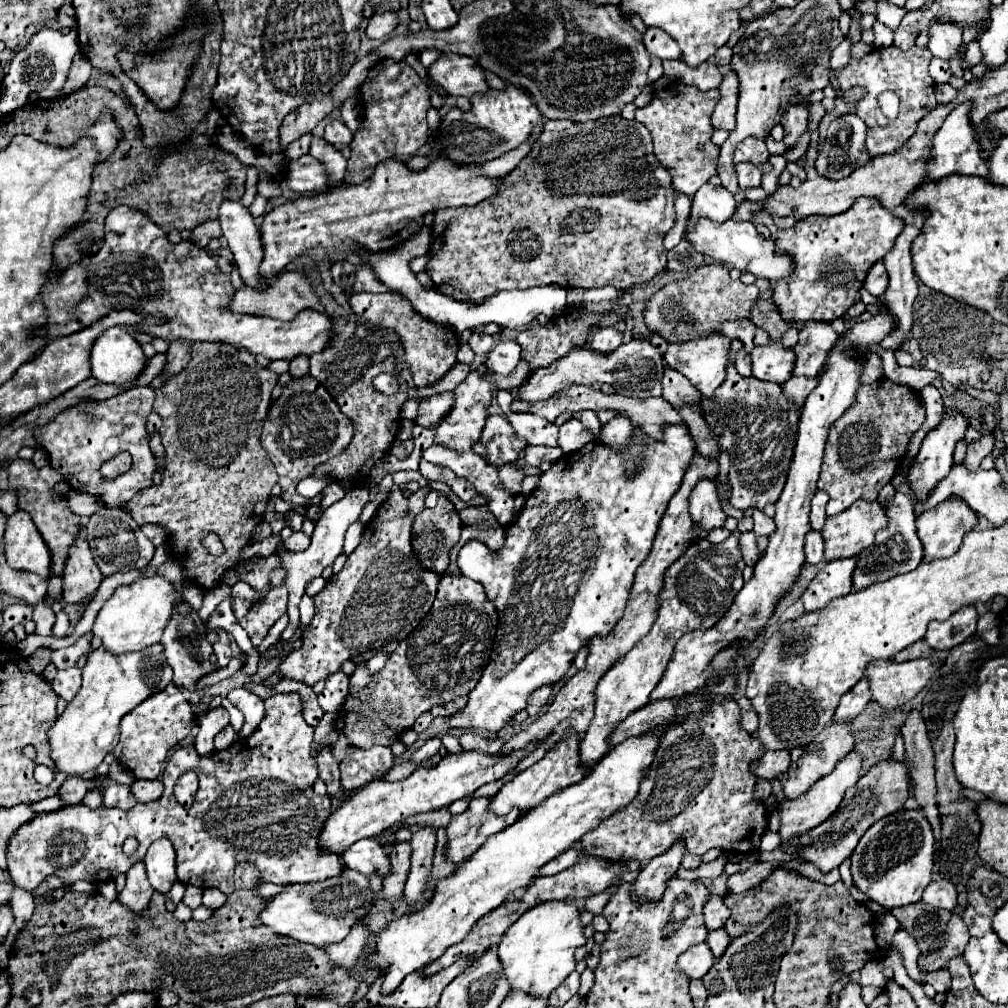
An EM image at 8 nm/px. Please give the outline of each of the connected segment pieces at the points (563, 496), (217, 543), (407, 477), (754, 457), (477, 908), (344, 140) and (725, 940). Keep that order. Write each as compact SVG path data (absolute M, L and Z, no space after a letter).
M668 427L668 431L664 431L664 443L636 429L634 437L648 441L648 451L640 459L640 469L634 477L624 475L622 455L616 455L600 441L592 441L588 447L568 457L562 455L540 475L536 491L526 497L524 509L516 521L506 527L504 547L490 553L490 561L480 561L480 551L474 549L474 543L462 547L458 567L466 577L484 585L486 597L498 611L498 629L490 663L478 685L470 691L470 701L464 711L450 717L452 727L466 731L500 731L518 711L526 709L532 691L560 681L568 673L576 653L586 647L592 637L608 635L618 623L632 589L634 573L648 557L662 515L672 495L680 489L684 471L692 461L692 451L696 451L686 427Z
M209 533L205 535L204 539L202 540L202 545L208 549L209 553L215 556L218 556L225 552L224 546L215 533Z
M397 471L392 474L394 484L398 486L405 485L411 481L416 481L420 487L427 484L426 479L420 475L419 471Z
M732 341L732 351L730 351L730 365L728 365L728 375L726 381L716 389L714 397L708 399L704 397L700 401L700 411L704 415L704 421L708 427L712 427L714 439L720 443L720 453L730 455L730 485L732 485L732 499L730 503L738 509L764 509L768 503L776 503L786 477L790 469L790 461L794 455L794 445L796 445L796 431L798 431L798 419L802 407L790 407L788 397L782 393L782 387L776 383L764 383L756 377L742 377L736 367L734 367L734 355L742 349L740 341Z
M664 731L658 735L648 733L612 747L610 753L606 753L606 757L602 757L602 761L582 779L582 783L558 791L552 795L552 799L528 811L514 825L488 837L470 859L456 865L450 875L438 879L434 895L422 911L390 921L386 929L376 935L376 945L366 959L370 969L384 975L382 993L394 993L406 975L430 965L448 947L460 943L480 917L504 903L510 891L528 887L542 865L562 855L584 833L592 831L600 821L608 819L620 807L630 803L630 799L636 795L640 779L644 777L644 771L654 759L654 751L662 735Z
M332 121L330 125L326 125L326 133L324 133L324 139L334 145L336 149L342 149L346 145L350 145L352 141L352 131L342 123L342 121Z
M716 929L716 931L708 933L706 943L710 945L710 949L712 949L714 957L720 957L720 955L724 955L726 947L730 945L730 935L728 935L724 929Z

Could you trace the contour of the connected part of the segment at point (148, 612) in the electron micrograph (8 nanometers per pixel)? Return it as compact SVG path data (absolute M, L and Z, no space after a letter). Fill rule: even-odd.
M162 575L140 577L132 585L116 587L114 595L100 609L92 633L102 639L102 645L106 645L110 653L116 653L116 655L126 651L146 649L162 639L162 631L174 613L174 605L182 601L184 601L182 593L174 587L174 583L168 577L162 577ZM144 593L146 593L146 605L144 605Z

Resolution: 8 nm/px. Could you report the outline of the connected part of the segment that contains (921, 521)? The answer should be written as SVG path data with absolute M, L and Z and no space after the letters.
M948 497L934 509L916 519L920 541L924 543L924 561L950 557L962 545L964 533L978 523L976 513L960 497Z

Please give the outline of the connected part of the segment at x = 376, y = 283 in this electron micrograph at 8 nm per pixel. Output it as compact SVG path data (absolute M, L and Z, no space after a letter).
M360 265L358 271L356 271L356 285L354 285L354 293L358 291L372 291L372 293L378 293L382 291L382 281L378 277L374 277L376 273L366 267L366 265Z

